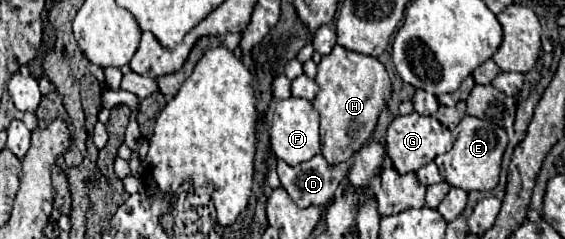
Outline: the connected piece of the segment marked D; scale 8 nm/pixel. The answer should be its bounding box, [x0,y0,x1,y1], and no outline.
[277,155,347,207]

